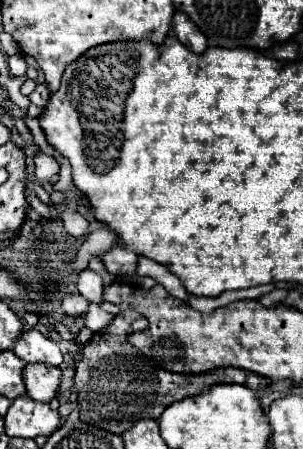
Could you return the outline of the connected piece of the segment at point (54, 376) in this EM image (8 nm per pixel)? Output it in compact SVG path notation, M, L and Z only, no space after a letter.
M28 364L24 368L24 384L28 388L28 396L38 402L50 402L62 392L60 378L62 370L54 366Z

